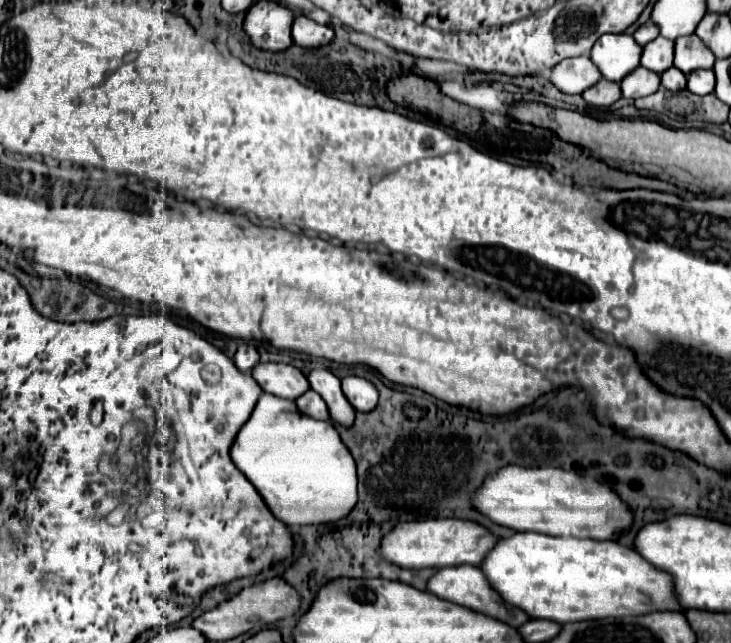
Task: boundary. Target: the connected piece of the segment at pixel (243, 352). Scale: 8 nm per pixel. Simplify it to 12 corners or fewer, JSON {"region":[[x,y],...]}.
{"region":[[248,343],[238,345],[234,363],[250,371],[258,363],[258,351]]}

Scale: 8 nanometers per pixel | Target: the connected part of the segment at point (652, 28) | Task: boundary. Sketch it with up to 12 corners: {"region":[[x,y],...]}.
{"region":[[646,21],[634,31],[634,41],[646,45],[658,37],[658,27]]}

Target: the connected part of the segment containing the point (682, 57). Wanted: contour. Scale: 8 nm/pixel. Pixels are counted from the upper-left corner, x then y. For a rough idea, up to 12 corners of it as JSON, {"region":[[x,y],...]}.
{"region":[[696,35],[676,39],[674,65],[688,75],[712,69],[714,55]]}

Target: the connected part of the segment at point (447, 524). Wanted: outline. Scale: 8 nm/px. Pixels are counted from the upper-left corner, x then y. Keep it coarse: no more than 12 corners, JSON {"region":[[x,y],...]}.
{"region":[[462,519],[396,523],[378,555],[406,569],[476,565],[496,537]]}

